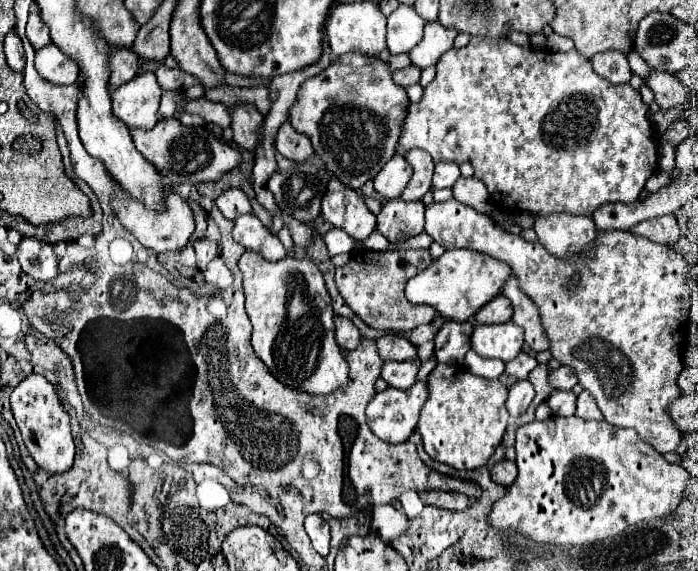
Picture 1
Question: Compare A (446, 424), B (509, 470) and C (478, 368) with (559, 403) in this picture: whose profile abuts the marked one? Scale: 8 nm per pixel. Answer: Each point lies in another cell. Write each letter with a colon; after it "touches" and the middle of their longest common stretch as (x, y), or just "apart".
A: apart
B: apart
C: apart

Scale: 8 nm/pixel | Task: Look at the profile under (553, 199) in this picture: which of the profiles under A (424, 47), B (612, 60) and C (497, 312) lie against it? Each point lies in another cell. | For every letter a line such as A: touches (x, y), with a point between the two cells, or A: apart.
A: touches (442, 55)
B: touches (605, 76)
C: apart

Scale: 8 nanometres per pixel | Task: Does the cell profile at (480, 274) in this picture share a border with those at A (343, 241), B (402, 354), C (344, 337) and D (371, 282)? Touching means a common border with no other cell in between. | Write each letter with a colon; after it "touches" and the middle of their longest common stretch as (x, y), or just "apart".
A: apart
B: apart
C: apart
D: touches (409, 300)

